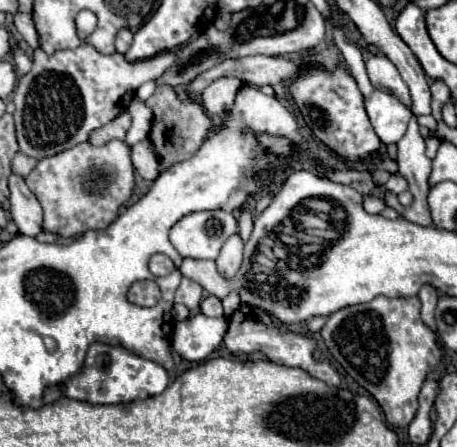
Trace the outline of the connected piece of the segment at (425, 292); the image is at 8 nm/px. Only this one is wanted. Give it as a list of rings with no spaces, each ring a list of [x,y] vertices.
[[[422,286],[418,292],[418,298],[422,302],[422,320],[434,330],[434,306],[438,302],[438,290],[434,286]]]

